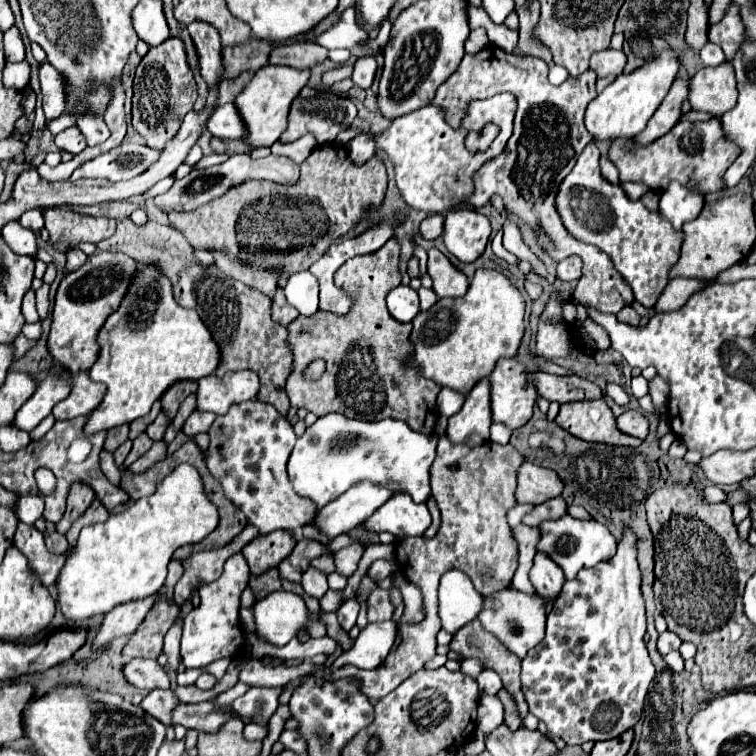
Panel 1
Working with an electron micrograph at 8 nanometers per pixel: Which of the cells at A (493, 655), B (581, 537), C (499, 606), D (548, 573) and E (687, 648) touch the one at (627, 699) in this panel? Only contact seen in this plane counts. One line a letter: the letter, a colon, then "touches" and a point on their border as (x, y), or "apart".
A: touches (521, 687)
B: touches (596, 563)
C: touches (541, 640)
D: touches (560, 591)
E: apart

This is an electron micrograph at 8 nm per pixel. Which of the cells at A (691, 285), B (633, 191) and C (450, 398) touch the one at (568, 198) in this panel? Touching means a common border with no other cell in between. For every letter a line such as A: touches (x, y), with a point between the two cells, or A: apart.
A: touches (662, 293)
B: touches (627, 194)
C: apart

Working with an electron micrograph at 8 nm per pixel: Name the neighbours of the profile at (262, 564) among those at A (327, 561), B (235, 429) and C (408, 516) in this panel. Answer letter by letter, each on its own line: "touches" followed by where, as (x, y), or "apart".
A: apart
B: touches (278, 530)
C: apart

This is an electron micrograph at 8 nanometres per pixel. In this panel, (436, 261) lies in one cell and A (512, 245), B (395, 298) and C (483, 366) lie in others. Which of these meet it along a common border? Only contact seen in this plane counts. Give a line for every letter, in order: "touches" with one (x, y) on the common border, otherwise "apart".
A: apart
B: apart
C: touches (457, 296)

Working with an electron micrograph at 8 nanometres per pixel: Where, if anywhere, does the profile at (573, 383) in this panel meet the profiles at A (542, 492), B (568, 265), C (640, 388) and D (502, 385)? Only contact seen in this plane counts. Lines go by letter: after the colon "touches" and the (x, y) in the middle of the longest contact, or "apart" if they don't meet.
A: apart
B: apart
C: apart
D: touches (534, 384)

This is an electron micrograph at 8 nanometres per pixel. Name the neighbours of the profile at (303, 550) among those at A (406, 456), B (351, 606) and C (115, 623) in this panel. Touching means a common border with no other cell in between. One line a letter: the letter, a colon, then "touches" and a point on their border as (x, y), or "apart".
A: apart
B: apart
C: apart

